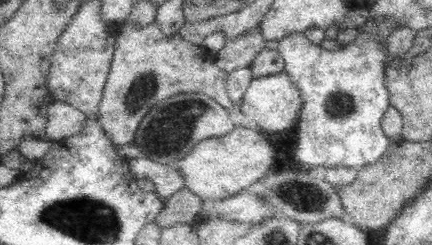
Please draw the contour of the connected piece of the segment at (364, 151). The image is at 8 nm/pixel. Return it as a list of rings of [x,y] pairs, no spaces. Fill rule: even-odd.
[[[393,17],[374,22],[374,31],[370,34],[363,31],[356,42],[336,51],[315,45],[303,33],[291,34],[279,42],[285,73],[303,99],[294,149],[294,165],[300,171],[314,171],[318,167],[360,169],[384,157],[392,143],[381,126],[385,112],[391,107],[384,81],[390,58],[383,49],[386,37],[401,26]],[[378,37],[381,37],[380,44]]]

